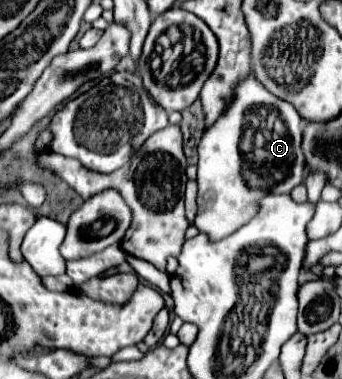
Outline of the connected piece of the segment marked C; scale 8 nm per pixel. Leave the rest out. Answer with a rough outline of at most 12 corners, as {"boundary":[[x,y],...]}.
{"boundary":[[250,75],[198,145],[198,215],[238,231],[306,179],[304,121]]}

